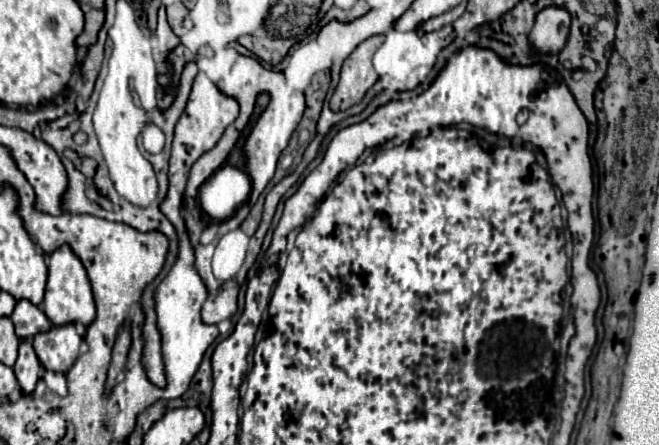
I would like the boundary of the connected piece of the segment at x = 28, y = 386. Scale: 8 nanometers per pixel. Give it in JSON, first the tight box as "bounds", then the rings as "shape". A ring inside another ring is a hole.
{"bounds":[14,342,42,396],"shape":[[[20,342],[18,360],[14,364],[14,374],[16,374],[16,380],[22,388],[22,394],[30,396],[42,376],[42,366],[40,366],[30,342]]]}

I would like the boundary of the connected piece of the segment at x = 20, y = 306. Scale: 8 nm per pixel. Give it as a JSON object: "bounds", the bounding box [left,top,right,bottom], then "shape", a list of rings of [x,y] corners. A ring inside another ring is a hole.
{"bounds":[10,302,52,340],"shape":[[[18,302],[10,320],[16,326],[16,336],[20,340],[32,340],[36,334],[48,332],[52,328],[48,316],[38,306],[32,306],[30,302]]]}

